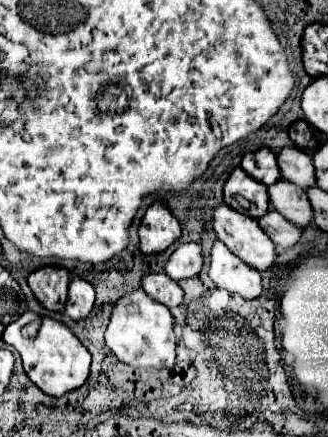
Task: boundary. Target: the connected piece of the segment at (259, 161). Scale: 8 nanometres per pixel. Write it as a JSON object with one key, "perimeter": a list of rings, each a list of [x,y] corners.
{"perimeter":[[[260,148],[258,152],[246,154],[242,158],[242,170],[266,186],[280,180],[280,168],[276,164],[276,156],[268,148]]]}

